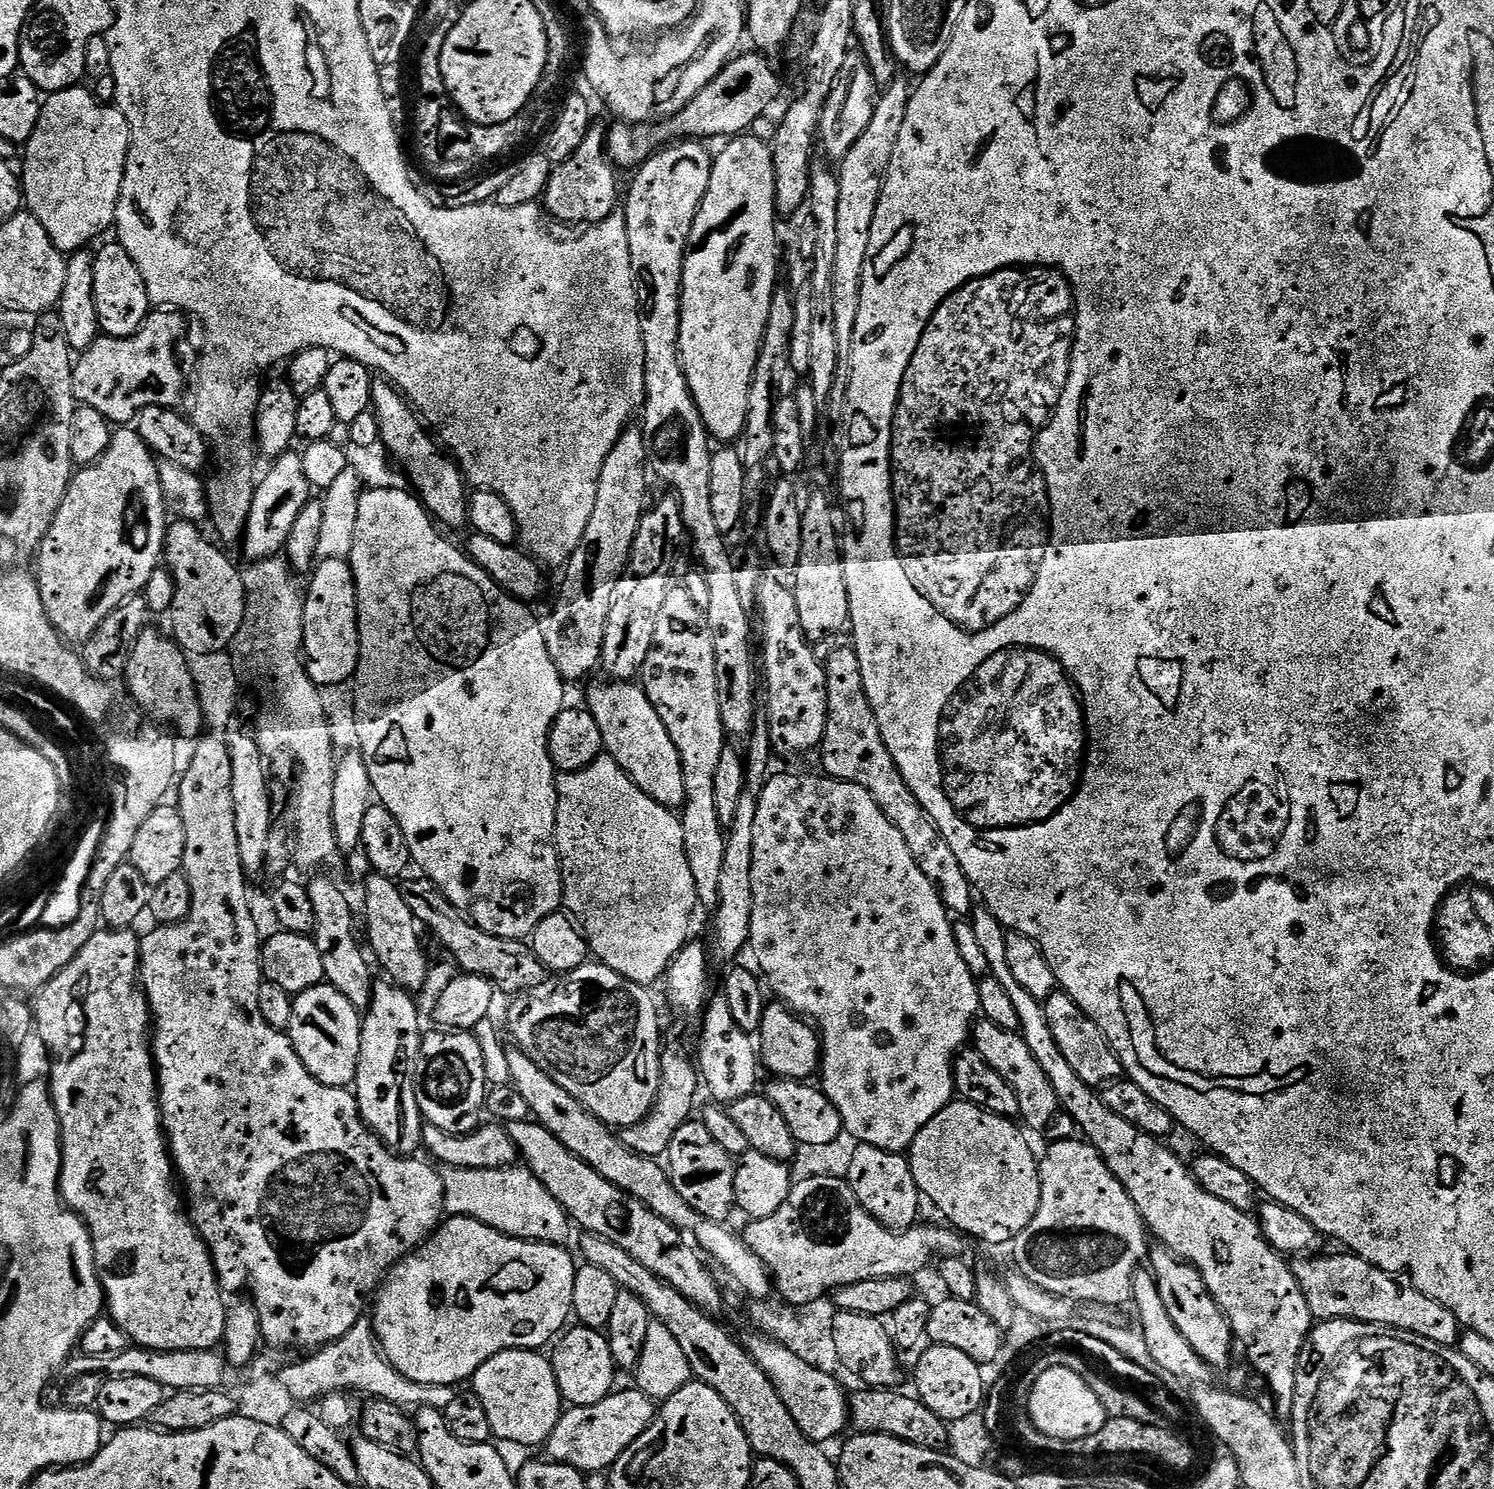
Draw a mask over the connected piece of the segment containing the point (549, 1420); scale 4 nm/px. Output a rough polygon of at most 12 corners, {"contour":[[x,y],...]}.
{"contour":[[494,1353],[473,1374],[497,1441],[543,1445],[562,1415],[551,1359]]}

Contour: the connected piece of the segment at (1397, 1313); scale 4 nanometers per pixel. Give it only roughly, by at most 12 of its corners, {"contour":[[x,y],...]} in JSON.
{"contour":[[1360,1256],[1290,1264],[1317,1321],[1381,1324],[1457,1347],[1446,1306]]}

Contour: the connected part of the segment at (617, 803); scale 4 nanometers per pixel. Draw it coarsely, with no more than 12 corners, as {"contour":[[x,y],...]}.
{"contour":[[619,766],[592,812],[604,896],[582,932],[599,963],[652,986],[698,905],[681,817]]}

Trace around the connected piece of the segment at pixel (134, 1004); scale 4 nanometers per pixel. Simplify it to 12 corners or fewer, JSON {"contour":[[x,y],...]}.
{"contour":[[98,930],[56,1068],[60,1195],[113,1324],[212,1350],[230,1311],[172,1185],[140,940]]}

